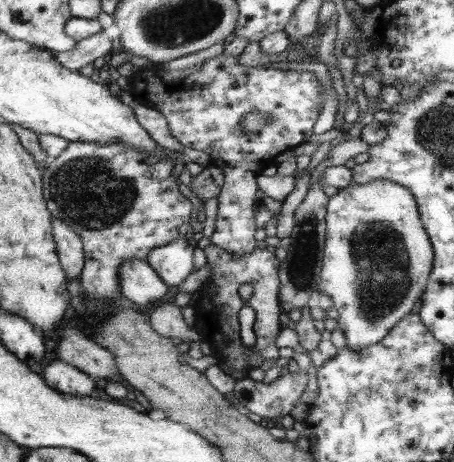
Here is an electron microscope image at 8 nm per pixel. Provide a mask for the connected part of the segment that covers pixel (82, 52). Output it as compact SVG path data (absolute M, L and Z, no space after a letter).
M102 29L100 34L78 40L74 50L68 53L60 52L58 62L70 71L78 71L88 64L93 64L97 58L107 58L111 49L111 36Z

